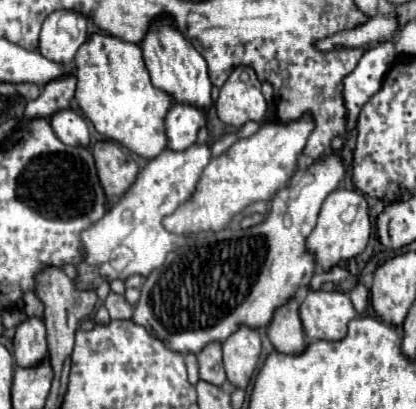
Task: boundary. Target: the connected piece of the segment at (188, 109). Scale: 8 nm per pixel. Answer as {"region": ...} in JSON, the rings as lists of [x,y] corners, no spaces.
{"region":[[[175,102],[165,118],[167,128],[167,148],[171,150],[187,150],[195,144],[199,128],[203,128],[207,122],[207,116],[201,108],[191,104],[179,104]]]}

